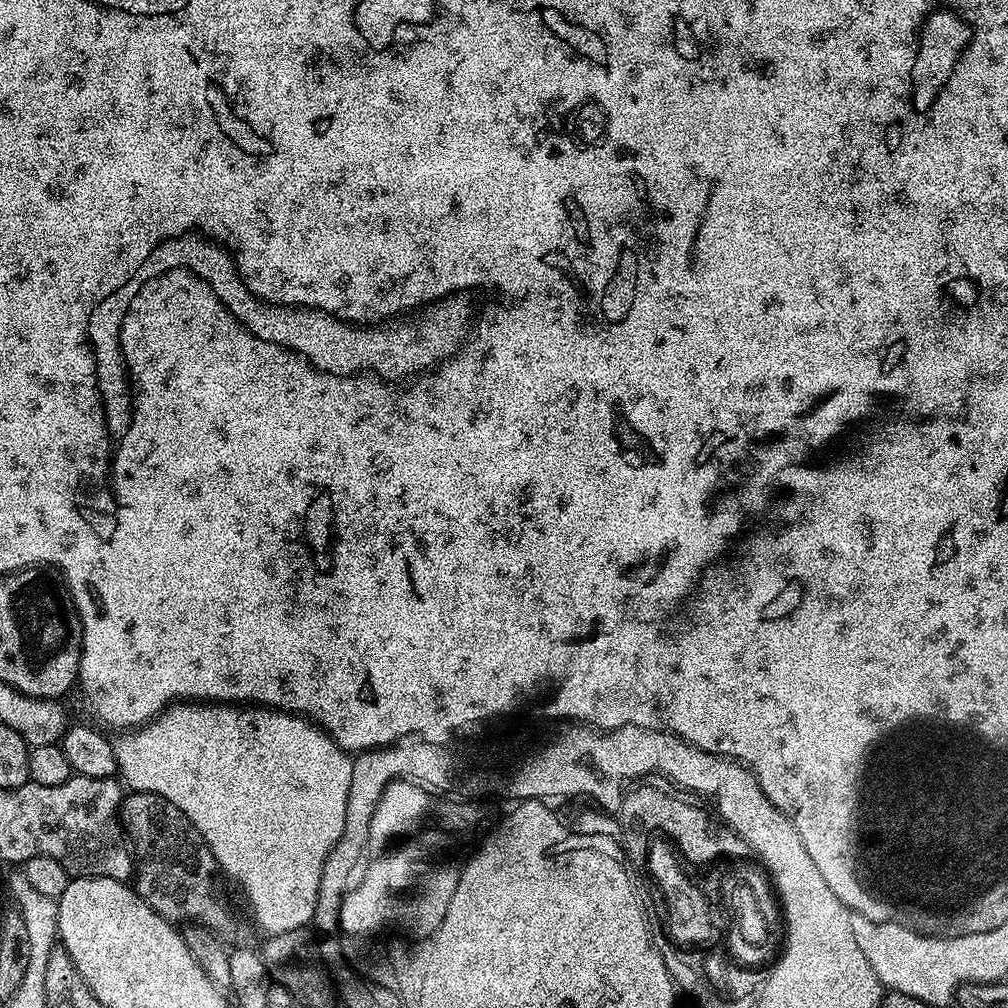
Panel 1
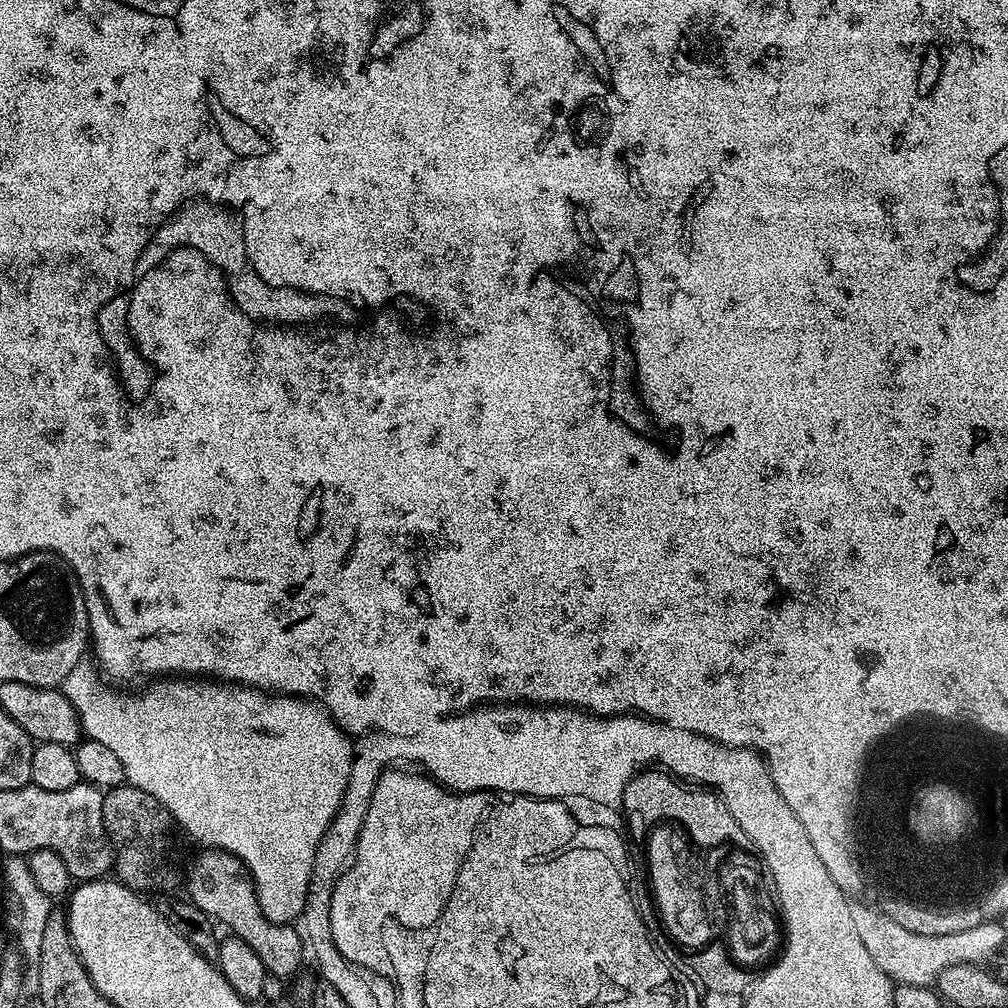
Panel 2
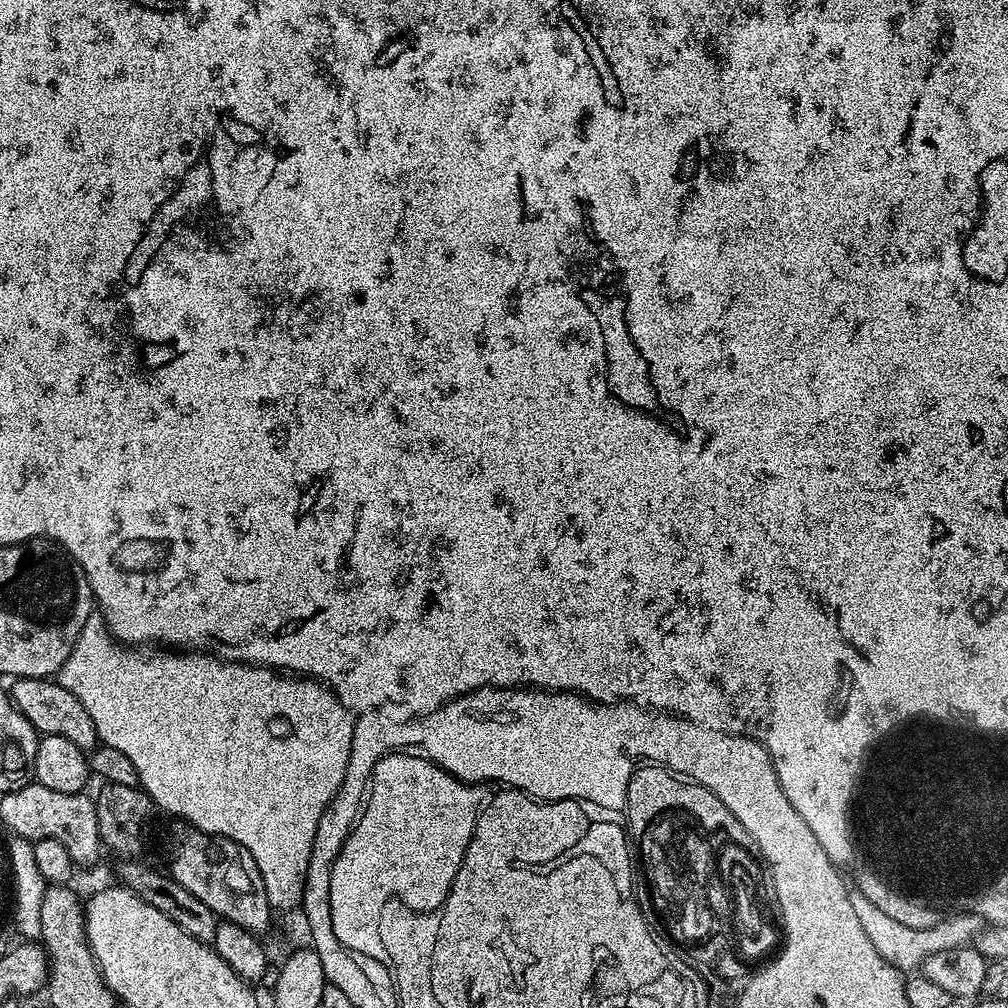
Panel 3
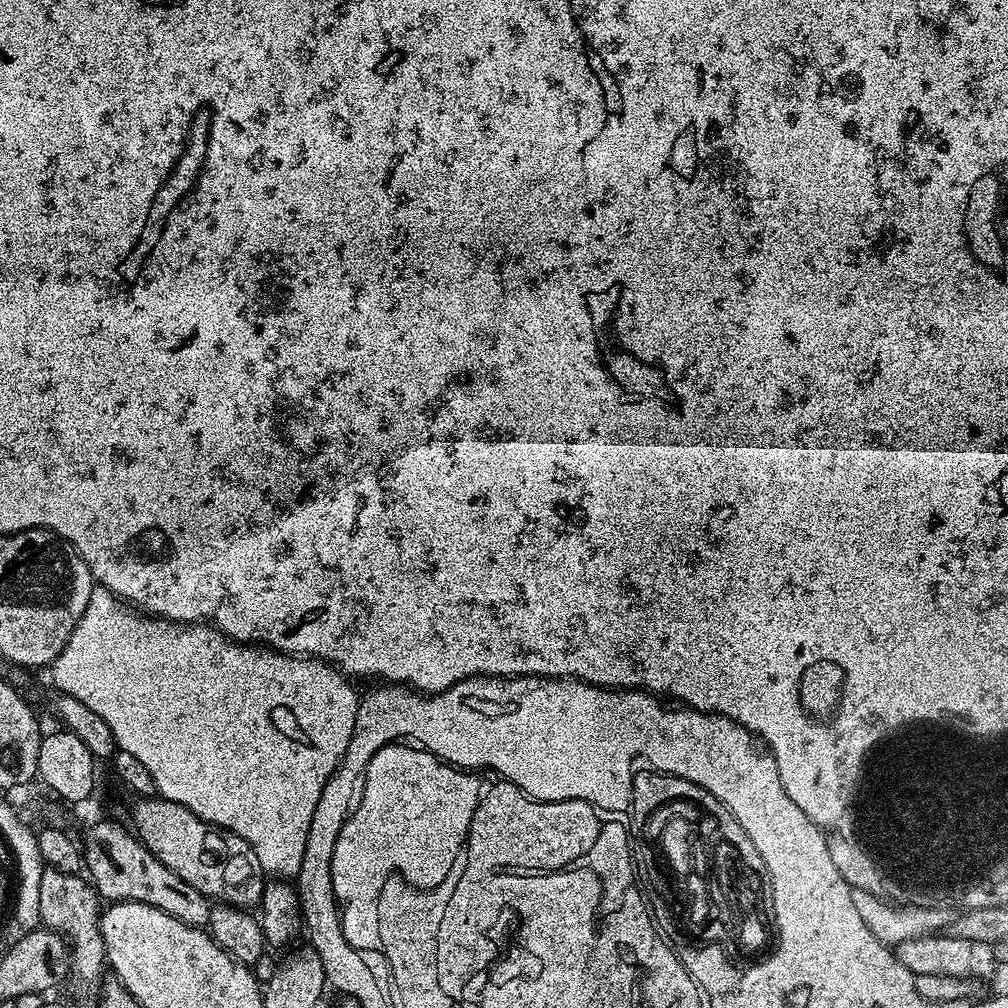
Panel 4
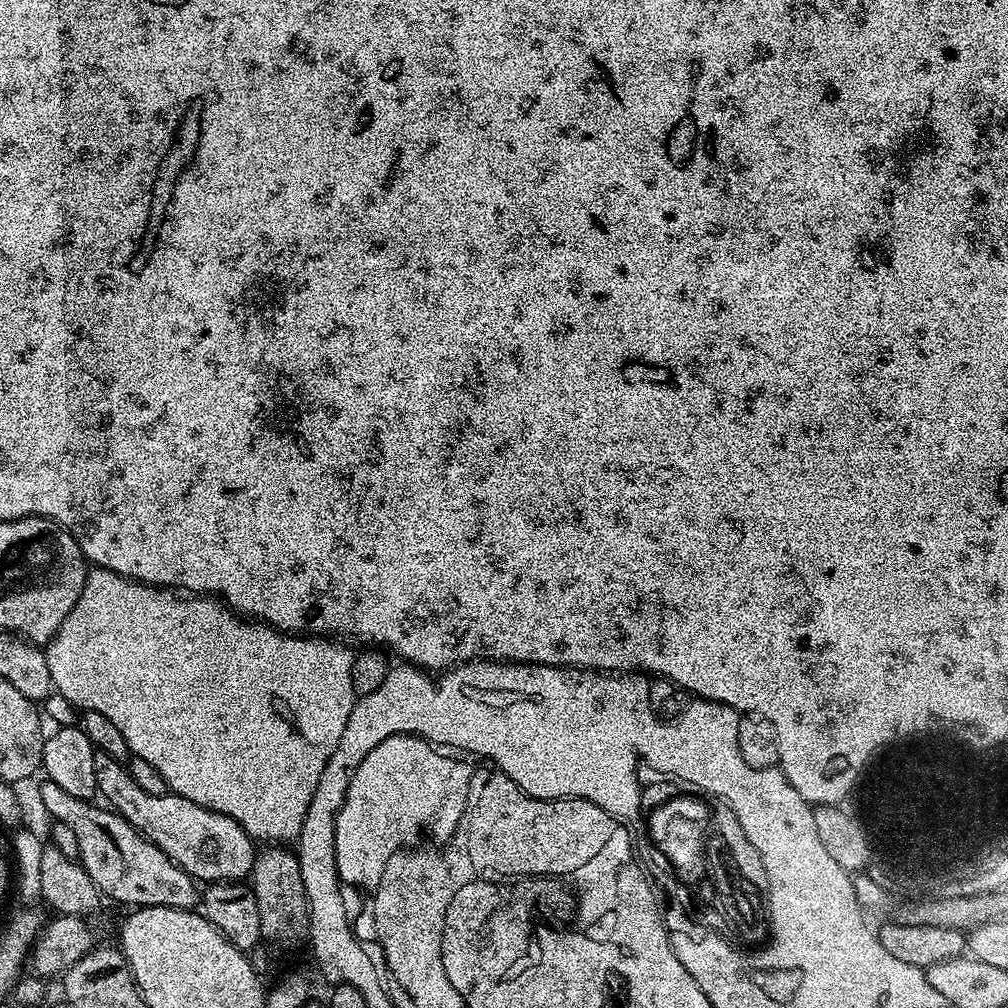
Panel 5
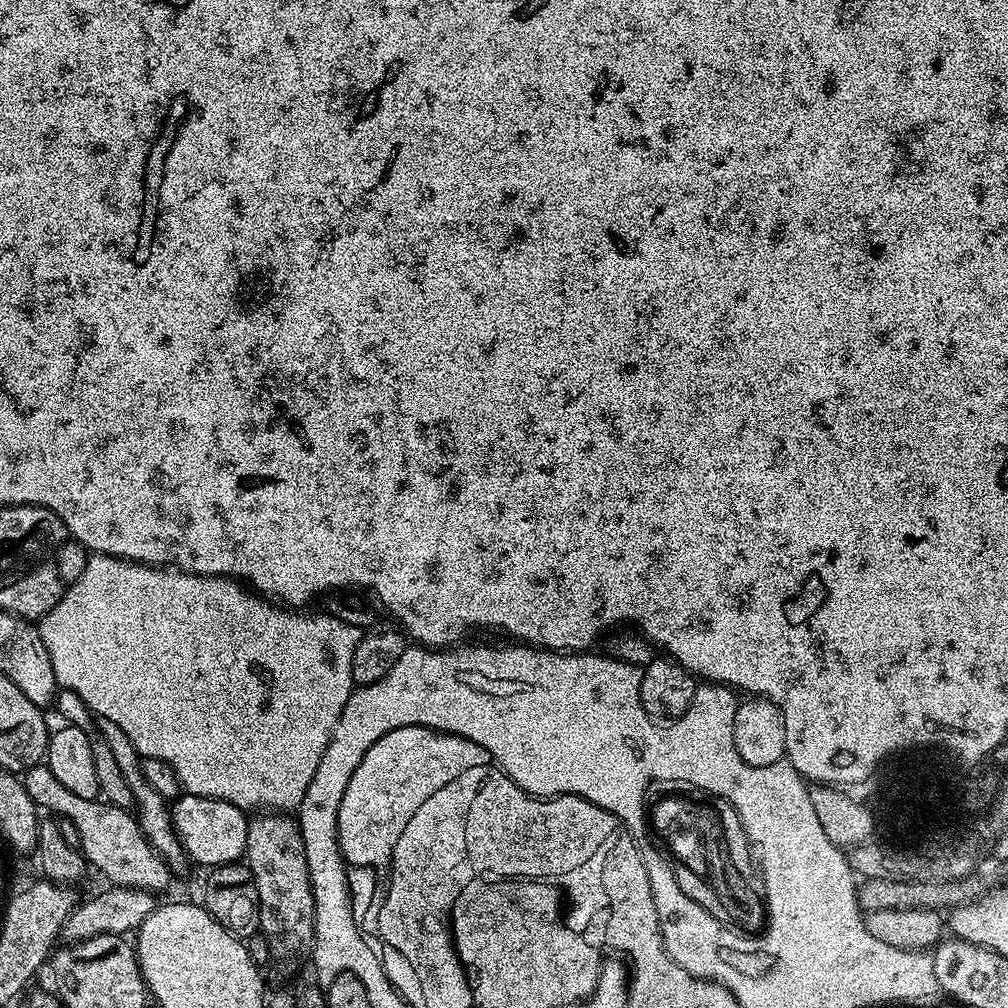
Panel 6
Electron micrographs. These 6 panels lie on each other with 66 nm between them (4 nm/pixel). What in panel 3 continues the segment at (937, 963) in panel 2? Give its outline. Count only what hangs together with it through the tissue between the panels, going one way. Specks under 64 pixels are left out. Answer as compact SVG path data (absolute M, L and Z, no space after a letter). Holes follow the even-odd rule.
M857 890L849 891L848 897L854 906L854 915L858 918L859 925L862 930L866 930L866 938L870 938L870 942L874 944L874 950L878 950L878 954L886 962L901 970L919 969L923 965L924 957L935 952L965 947L982 928L981 921L975 915L956 914L952 916L953 920L941 919L926 930L910 930L910 926L902 926L899 922L893 922L887 914L882 914L882 910L878 910L878 906L870 902L870 898Z

